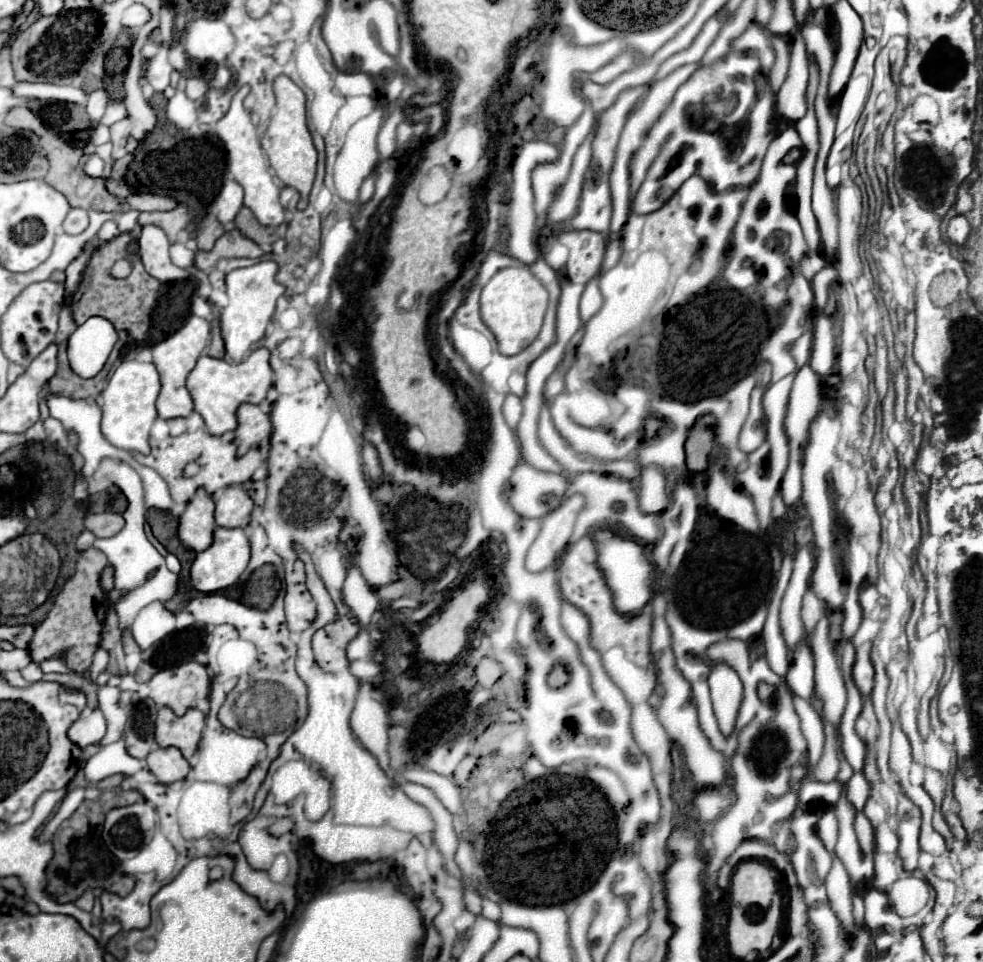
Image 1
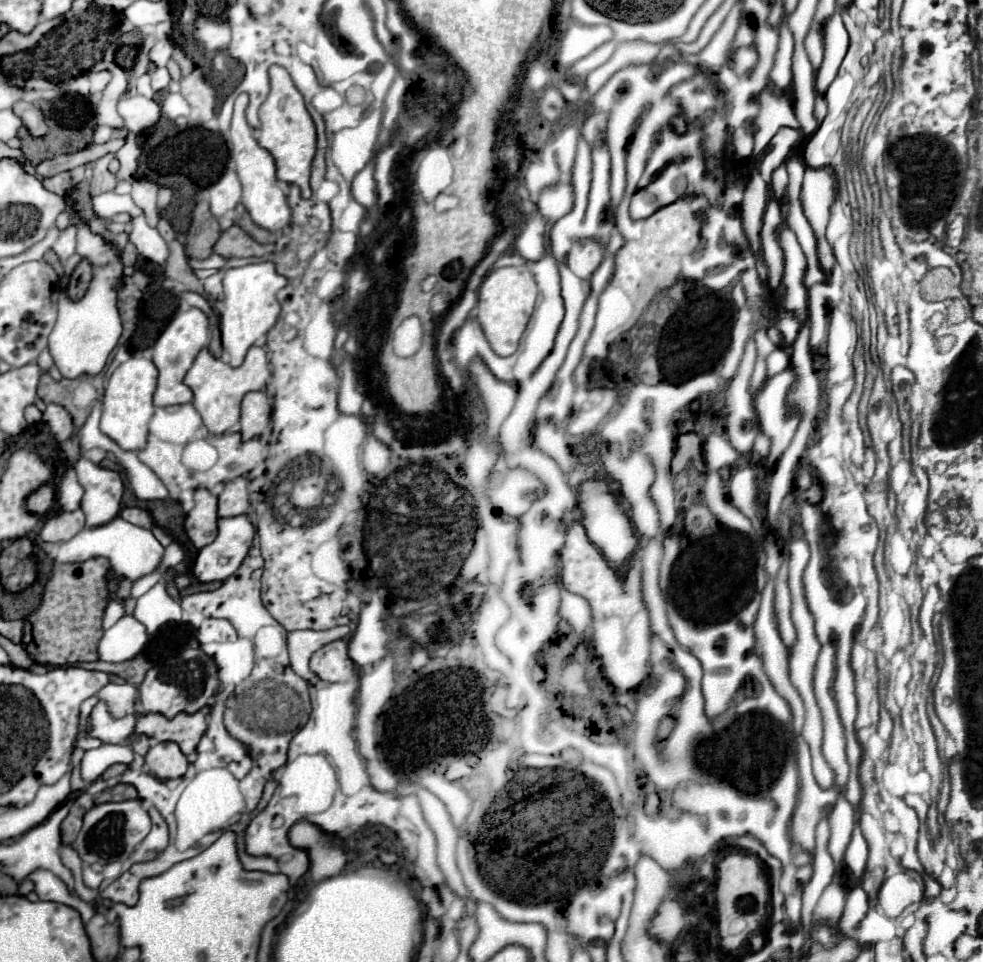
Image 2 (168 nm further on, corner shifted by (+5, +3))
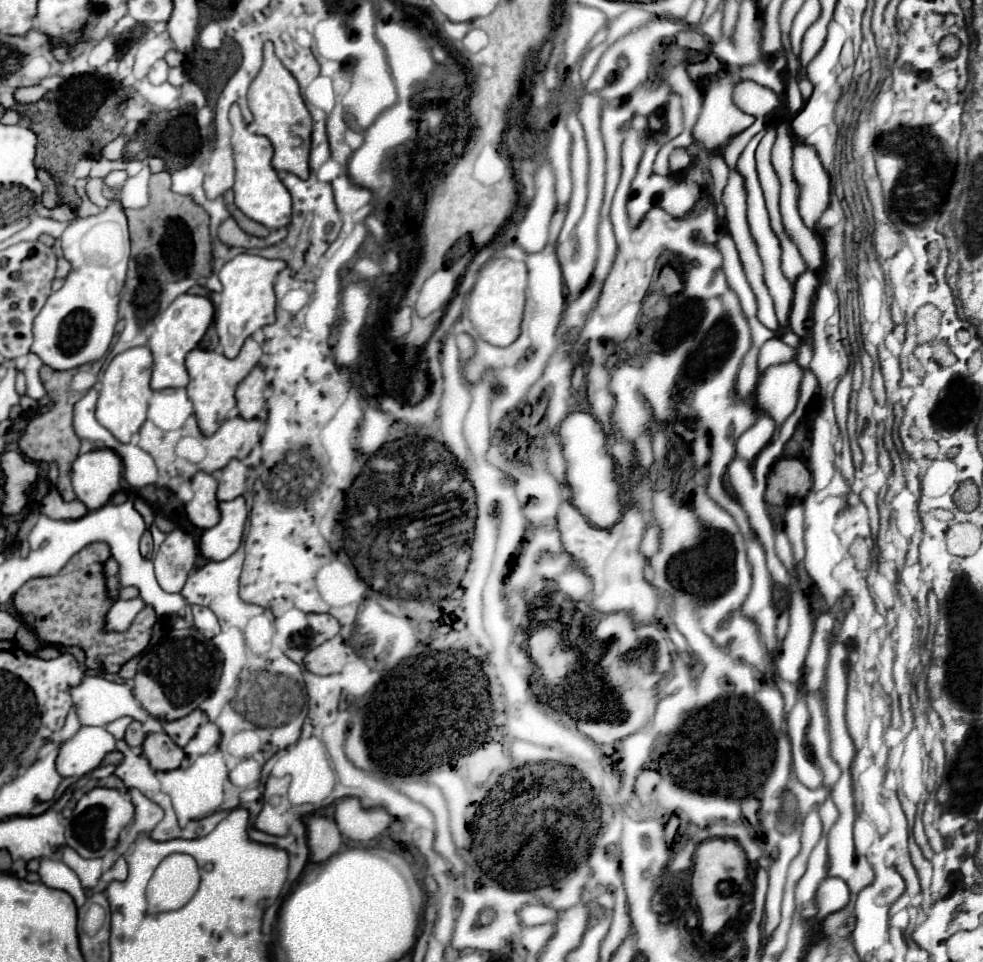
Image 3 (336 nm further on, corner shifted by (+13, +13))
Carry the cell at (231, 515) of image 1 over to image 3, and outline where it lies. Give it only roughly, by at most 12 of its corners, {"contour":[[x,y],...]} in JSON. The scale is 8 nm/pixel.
{"contour":[[230,460],[218,480],[222,502],[246,492],[248,466]]}

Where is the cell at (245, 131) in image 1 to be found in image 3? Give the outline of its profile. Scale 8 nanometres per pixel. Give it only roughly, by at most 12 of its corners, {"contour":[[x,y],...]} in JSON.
{"contour":[[230,124],[234,204],[270,230],[290,224],[292,200],[272,168],[272,144]]}

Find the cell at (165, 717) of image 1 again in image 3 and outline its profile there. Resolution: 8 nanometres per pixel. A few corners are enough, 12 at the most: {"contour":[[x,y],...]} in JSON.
{"contour":[[194,710],[180,720],[164,722],[166,734],[186,746],[202,724],[204,712]]}

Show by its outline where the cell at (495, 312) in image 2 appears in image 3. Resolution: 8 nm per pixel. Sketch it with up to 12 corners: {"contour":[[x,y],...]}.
{"contour":[[494,258],[468,296],[488,344],[520,336],[526,264]]}

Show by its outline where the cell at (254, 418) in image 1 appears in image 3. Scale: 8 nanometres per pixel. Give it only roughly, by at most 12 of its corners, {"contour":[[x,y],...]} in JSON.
{"contour":[[256,366],[238,384],[242,418],[256,418],[266,404],[264,368]]}

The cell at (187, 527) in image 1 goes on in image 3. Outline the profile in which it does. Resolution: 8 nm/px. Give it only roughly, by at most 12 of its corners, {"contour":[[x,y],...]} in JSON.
{"contour":[[194,474],[190,522],[202,530],[220,520],[212,474]]}

